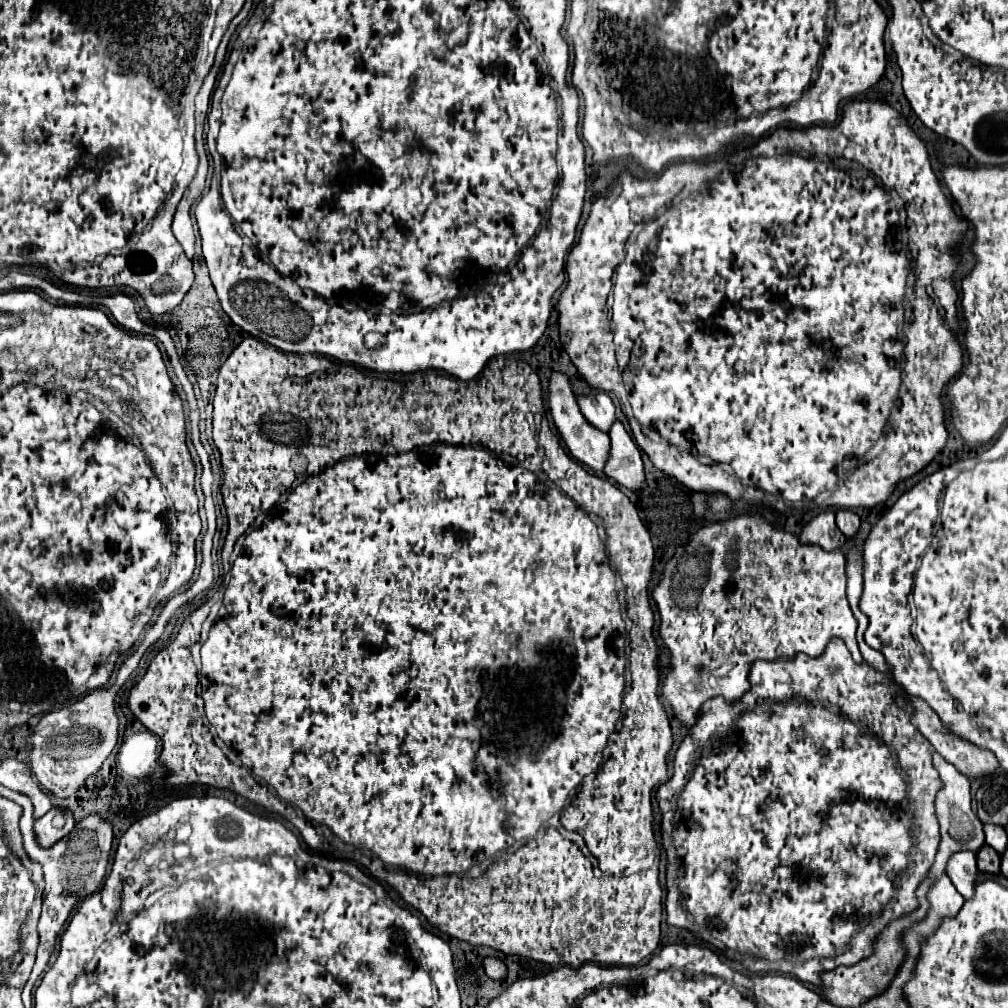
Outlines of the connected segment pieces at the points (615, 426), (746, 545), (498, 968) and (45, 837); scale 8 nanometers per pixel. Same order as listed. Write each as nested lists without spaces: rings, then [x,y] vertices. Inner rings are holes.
[[[620,421],[612,423],[608,435],[610,435],[610,453],[604,465],[606,477],[614,479],[616,483],[632,491],[640,491],[644,485],[644,465],[638,445],[632,441],[632,437],[626,433]]]
[[[758,511],[742,513],[726,521],[704,523],[686,545],[674,551],[664,567],[660,583],[652,591],[652,599],[660,609],[658,635],[670,651],[670,667],[662,683],[662,697],[672,705],[674,717],[688,733],[698,721],[706,699],[720,695],[728,703],[740,701],[750,689],[748,675],[752,663],[758,659],[792,659],[788,657],[790,651],[820,657],[830,639],[838,637],[846,643],[856,663],[864,661],[854,637],[858,623],[846,599],[844,567],[846,558],[840,549],[824,551],[820,545],[802,545],[794,533],[772,527]]]
[[[484,957],[482,967],[490,979],[504,979],[506,977],[506,965],[498,957]]]
[[[52,807],[44,817],[36,819],[34,831],[38,835],[38,841],[42,847],[50,847],[58,839],[66,837],[74,827],[74,817],[68,809]]]

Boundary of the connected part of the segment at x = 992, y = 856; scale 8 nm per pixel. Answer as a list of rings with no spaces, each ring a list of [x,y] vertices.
[[[980,847],[980,853],[976,853],[976,861],[978,861],[978,869],[984,873],[1000,873],[1000,855],[996,855],[996,851],[992,851],[992,847]]]

